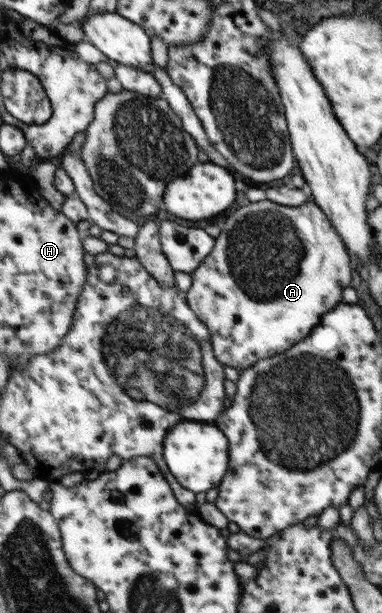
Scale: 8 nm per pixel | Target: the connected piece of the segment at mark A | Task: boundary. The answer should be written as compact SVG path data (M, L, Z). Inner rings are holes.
M309 199L297 207L257 201L237 209L227 219L211 253L191 273L191 287L183 296L197 319L207 326L217 361L244 370L260 359L291 349L311 334L322 315L342 301L342 291L351 281L349 259L342 237L315 201Z

